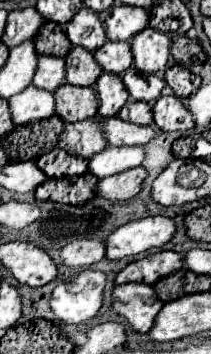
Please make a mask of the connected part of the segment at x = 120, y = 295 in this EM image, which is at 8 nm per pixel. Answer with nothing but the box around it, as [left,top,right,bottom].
[113,283,163,333]

